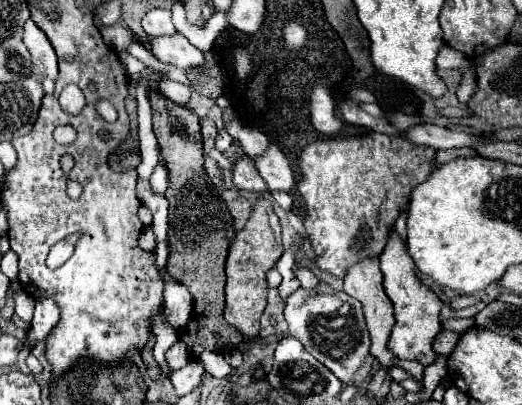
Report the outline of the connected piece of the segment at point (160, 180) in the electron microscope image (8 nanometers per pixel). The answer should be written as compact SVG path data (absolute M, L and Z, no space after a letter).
M161 159L156 168L154 168L154 172L152 172L152 176L150 176L150 184L152 184L152 190L154 190L154 192L162 192L162 194L166 192L169 180L164 160Z

